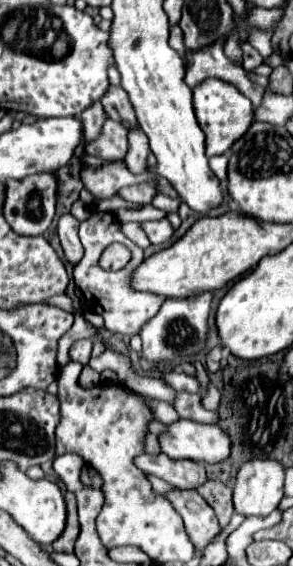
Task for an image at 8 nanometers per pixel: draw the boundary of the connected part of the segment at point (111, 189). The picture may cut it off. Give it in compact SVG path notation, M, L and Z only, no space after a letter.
M109 161L103 163L99 167L89 167L85 165L81 169L81 181L85 185L85 189L95 197L95 199L109 199L113 197L121 187L127 185L137 185L143 181L151 181L151 177L155 177L155 181L159 181L159 191L161 193L169 193L171 197L175 197L175 189L171 189L171 185L167 185L163 181L163 177L159 175L151 175L151 173L143 173L143 175L133 175L127 165L123 161Z

